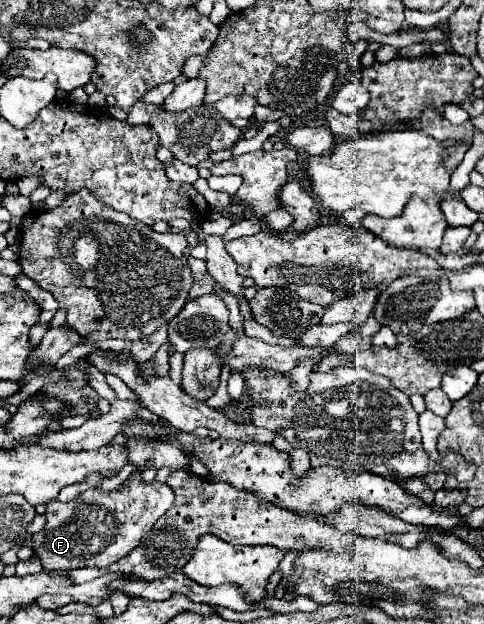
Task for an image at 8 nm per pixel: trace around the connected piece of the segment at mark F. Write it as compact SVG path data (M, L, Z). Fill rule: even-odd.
M132 475L130 481L122 483L114 491L88 489L70 503L52 499L46 503L46 525L34 535L34 555L40 557L44 569L48 571L78 567L104 569L126 557L154 527L154 523L172 507L172 503L174 493L166 483L142 483L140 475Z

